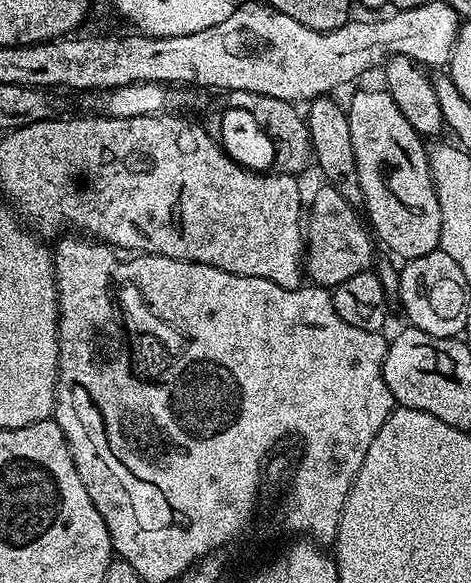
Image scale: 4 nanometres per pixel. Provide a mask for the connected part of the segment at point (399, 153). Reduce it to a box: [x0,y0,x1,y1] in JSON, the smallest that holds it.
[347,89,441,261]

